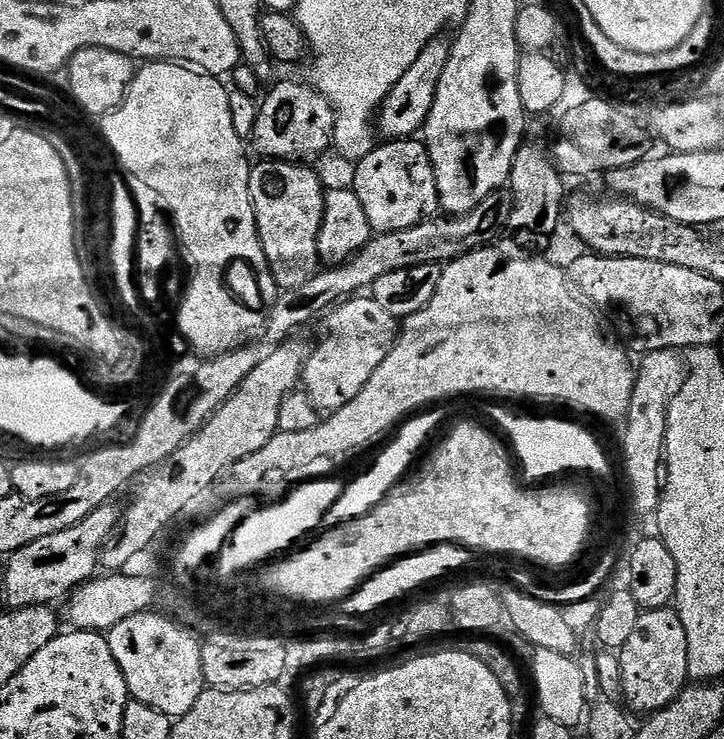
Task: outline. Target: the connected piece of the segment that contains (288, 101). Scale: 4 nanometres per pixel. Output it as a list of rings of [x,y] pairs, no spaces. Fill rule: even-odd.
[[[296,80],[273,83],[272,89],[259,101],[258,120],[250,144],[257,148],[261,157],[269,160],[287,160],[290,164],[307,165],[316,162],[327,148],[333,147],[332,134],[336,125],[336,115],[331,102],[311,83],[299,84]]]

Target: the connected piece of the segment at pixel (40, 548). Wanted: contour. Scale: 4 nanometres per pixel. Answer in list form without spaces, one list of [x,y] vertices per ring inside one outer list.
[[[107,503],[102,505],[94,514],[82,518],[70,530],[58,530],[58,534],[46,534],[46,538],[38,538],[38,542],[30,542],[30,546],[22,546],[17,552],[7,557],[8,565],[4,568],[4,600],[9,609],[29,608],[39,604],[55,605],[55,600],[63,601],[65,597],[76,591],[82,584],[87,584],[98,572],[98,561],[100,549],[103,548],[109,536],[117,531],[122,519],[119,511],[112,509],[113,505]]]

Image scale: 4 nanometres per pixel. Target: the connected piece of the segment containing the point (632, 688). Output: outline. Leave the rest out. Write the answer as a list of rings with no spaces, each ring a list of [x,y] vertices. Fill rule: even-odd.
[[[675,607],[641,611],[626,646],[619,648],[618,657],[621,664],[622,700],[633,713],[651,714],[672,702],[689,683],[686,630]]]

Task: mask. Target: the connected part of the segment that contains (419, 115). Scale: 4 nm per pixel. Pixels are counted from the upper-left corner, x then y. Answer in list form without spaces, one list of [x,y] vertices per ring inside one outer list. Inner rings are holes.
[[[443,35],[436,36],[418,54],[414,66],[398,78],[398,82],[388,92],[378,113],[378,132],[385,141],[406,140],[415,137],[424,127],[430,114],[430,106],[434,106],[434,94],[438,90],[438,82],[442,82],[442,70],[446,70],[446,62],[450,58],[451,43]]]

